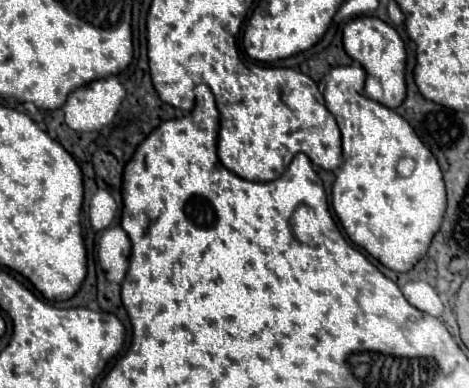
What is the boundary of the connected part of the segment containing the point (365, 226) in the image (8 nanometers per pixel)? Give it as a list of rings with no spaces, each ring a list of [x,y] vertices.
[[[359,65],[335,67],[324,77],[325,106],[339,122],[343,136],[343,166],[335,171],[331,204],[347,236],[357,246],[365,248],[389,270],[409,272],[427,254],[441,226],[447,202],[445,184],[435,156],[417,138],[409,122],[364,95],[365,78]]]

